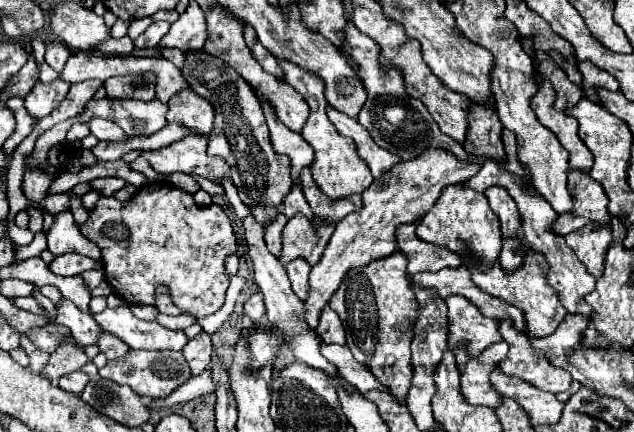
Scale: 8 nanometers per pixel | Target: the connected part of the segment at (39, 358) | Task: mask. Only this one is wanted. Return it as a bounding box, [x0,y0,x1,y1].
[21,335,49,375]

